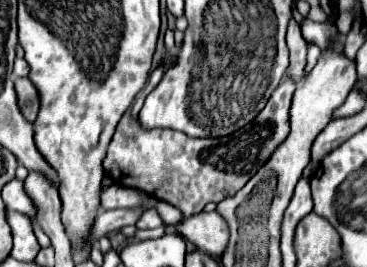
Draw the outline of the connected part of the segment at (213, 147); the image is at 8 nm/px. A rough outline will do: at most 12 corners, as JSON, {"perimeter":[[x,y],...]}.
{"perimeter":[[284,76],[224,138],[124,114],[104,158],[120,186],[192,216],[234,196],[290,132]]}

